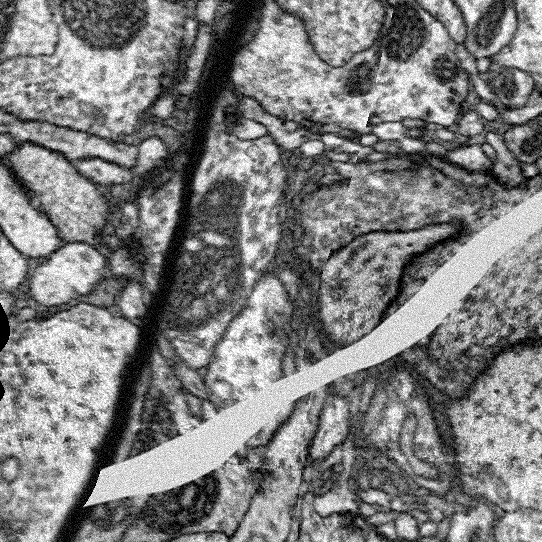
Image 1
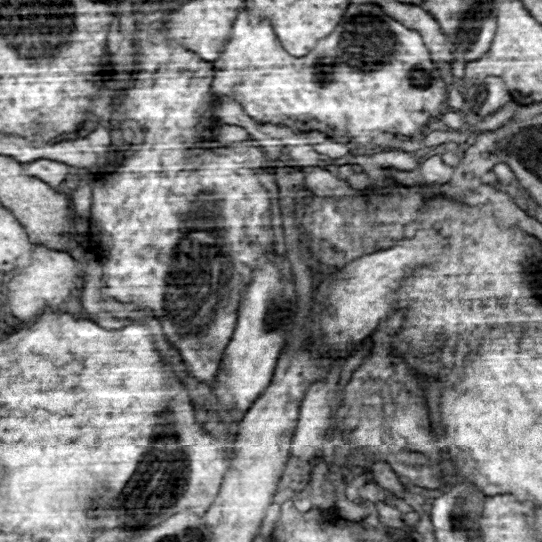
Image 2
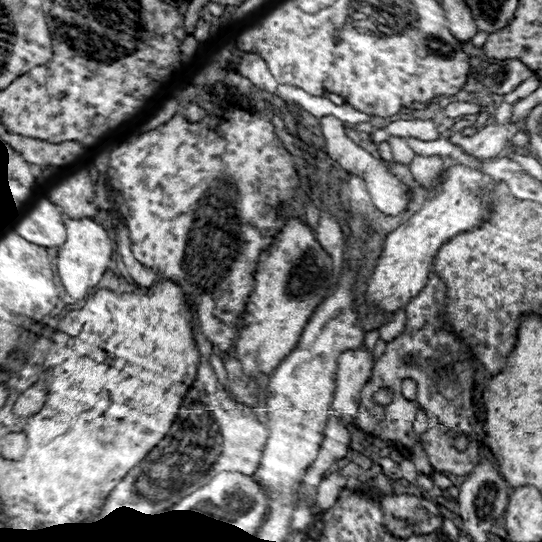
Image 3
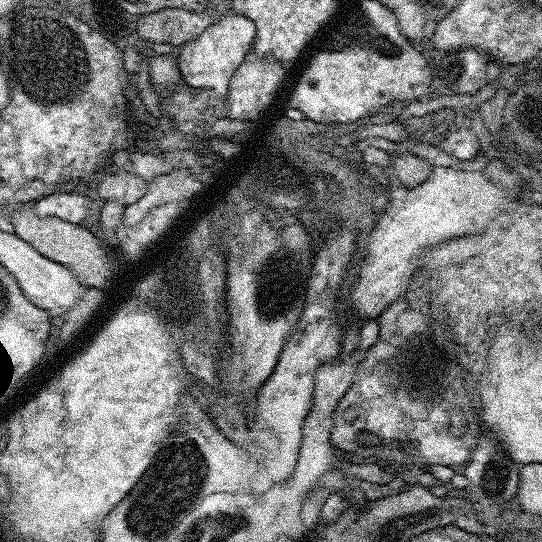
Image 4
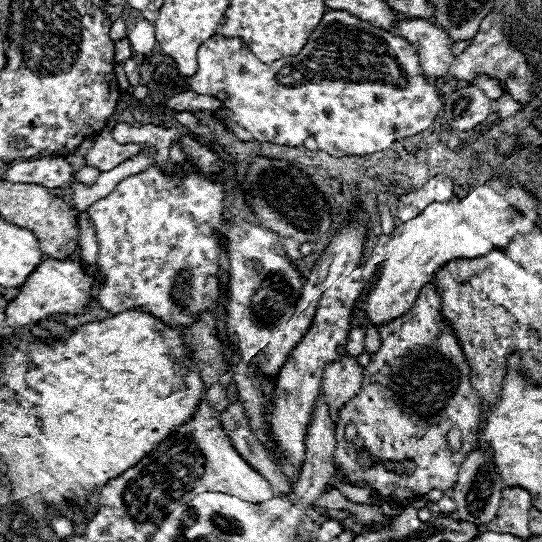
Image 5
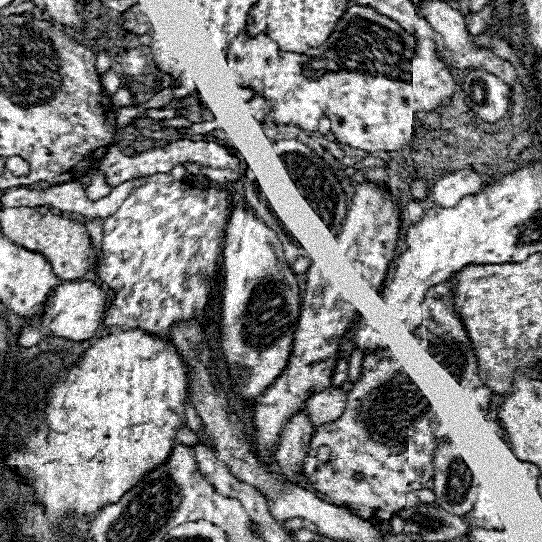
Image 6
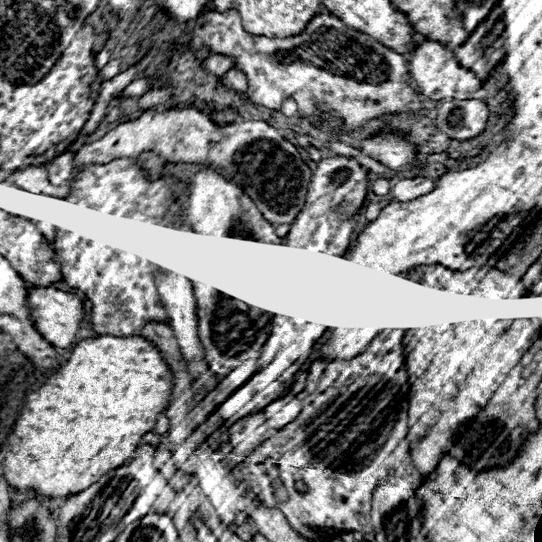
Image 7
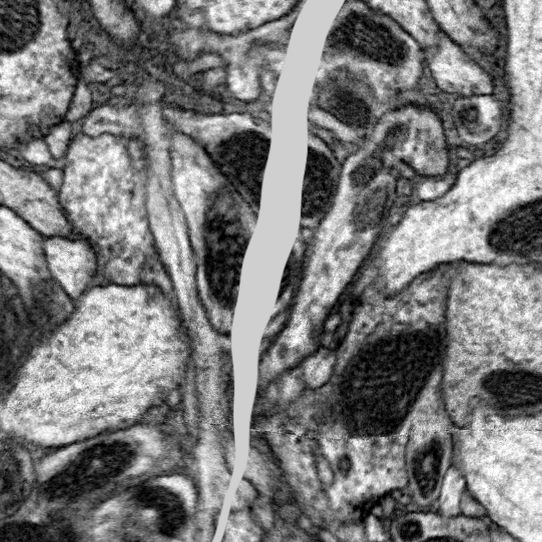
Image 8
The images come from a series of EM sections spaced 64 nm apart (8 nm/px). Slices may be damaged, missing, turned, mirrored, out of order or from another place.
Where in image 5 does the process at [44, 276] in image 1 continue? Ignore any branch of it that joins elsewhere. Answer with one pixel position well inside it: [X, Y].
[55, 287]

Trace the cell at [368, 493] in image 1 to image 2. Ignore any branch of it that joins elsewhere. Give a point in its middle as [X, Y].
[369, 492]

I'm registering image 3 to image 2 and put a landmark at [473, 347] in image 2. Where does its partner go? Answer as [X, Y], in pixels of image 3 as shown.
[505, 323]

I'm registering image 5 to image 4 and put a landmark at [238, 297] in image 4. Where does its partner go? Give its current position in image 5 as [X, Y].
[236, 308]

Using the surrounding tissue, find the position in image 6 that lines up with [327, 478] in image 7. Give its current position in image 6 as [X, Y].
[383, 463]

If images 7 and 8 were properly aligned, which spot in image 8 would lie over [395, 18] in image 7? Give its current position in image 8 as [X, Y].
[414, 4]

